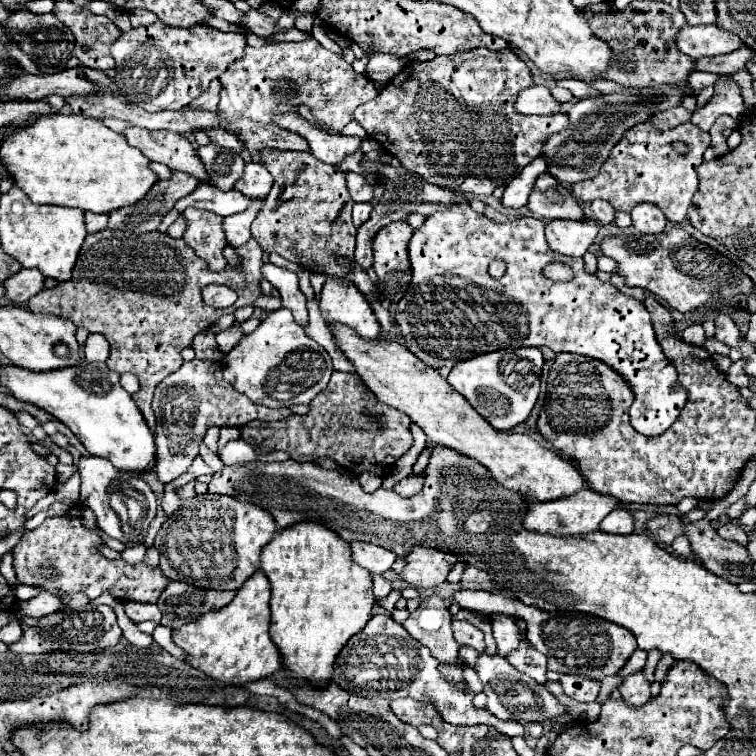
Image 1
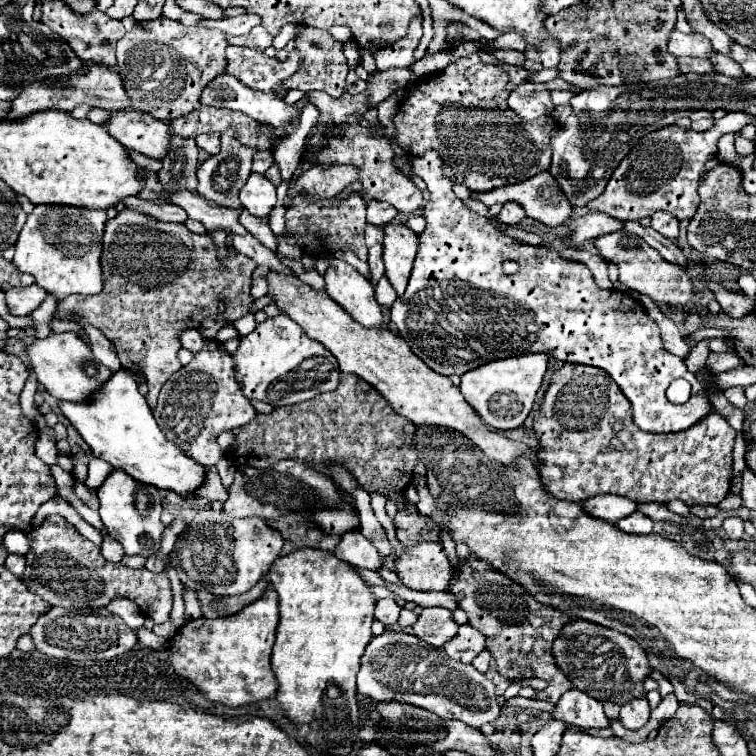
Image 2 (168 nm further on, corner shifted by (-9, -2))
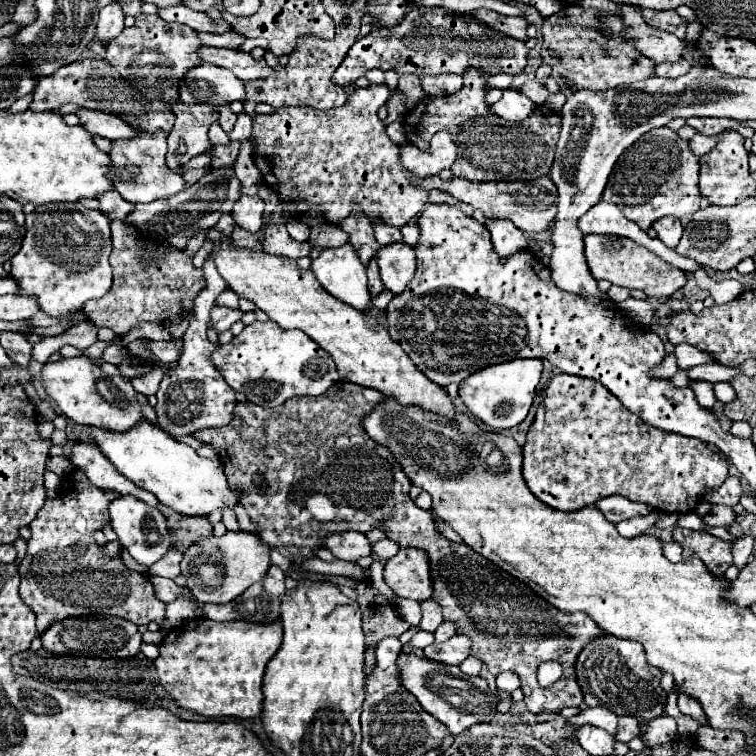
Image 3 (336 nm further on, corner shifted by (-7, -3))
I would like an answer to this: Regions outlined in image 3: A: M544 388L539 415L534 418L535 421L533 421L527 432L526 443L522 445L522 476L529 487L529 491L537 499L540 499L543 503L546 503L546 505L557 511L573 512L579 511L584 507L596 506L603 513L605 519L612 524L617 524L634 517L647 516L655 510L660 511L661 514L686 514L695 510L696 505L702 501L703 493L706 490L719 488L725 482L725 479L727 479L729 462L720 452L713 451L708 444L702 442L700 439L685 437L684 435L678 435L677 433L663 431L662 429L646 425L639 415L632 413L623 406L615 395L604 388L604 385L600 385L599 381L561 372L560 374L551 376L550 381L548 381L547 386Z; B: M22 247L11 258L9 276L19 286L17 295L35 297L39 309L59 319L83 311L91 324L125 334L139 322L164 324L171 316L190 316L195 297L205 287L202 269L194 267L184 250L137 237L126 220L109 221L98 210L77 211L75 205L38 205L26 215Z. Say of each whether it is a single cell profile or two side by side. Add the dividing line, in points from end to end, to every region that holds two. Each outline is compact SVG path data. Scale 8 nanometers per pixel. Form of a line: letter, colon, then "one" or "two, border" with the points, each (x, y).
A: two, border (595, 505), (604, 496), (620, 494), (633, 501), (645, 502), (655, 509)
B: two, border (110, 221), (112, 248), (108, 260), (111, 286), (105, 294), (88, 300), (82, 310)

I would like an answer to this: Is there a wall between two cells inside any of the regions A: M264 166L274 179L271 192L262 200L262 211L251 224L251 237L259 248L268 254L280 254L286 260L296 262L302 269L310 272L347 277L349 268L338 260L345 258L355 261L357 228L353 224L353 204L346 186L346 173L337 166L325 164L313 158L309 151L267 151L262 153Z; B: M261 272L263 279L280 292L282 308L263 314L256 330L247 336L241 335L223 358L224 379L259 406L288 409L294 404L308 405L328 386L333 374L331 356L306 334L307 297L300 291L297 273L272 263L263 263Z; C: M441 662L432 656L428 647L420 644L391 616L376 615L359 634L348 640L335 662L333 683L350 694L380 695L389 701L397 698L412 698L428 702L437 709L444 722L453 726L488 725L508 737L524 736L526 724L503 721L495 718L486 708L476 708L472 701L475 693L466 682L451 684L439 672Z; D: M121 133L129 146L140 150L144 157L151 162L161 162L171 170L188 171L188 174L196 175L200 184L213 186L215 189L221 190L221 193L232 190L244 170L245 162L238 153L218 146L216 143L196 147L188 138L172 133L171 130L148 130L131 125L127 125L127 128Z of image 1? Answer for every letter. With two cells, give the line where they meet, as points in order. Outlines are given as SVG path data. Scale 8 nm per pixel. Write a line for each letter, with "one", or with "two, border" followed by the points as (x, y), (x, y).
A: one
B: two, border (282, 307), (285, 307), (292, 314), (293, 318), (305, 328)
C: one
D: two, border (196, 147), (196, 157), (203, 166), (206, 183)

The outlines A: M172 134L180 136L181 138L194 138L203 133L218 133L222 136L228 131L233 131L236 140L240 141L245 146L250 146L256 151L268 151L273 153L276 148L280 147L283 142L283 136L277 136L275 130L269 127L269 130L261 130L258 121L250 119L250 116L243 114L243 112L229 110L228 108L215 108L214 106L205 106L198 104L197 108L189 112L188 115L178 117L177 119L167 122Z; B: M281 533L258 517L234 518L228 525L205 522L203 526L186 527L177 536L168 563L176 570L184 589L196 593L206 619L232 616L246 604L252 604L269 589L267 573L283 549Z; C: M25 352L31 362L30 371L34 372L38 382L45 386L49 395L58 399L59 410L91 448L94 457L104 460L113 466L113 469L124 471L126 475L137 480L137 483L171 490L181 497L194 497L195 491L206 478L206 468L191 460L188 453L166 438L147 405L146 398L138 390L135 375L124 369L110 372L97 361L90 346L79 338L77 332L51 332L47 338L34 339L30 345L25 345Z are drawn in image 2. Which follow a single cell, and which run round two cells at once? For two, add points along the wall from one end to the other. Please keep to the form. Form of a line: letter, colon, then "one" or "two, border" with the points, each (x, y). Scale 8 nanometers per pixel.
A: one
B: two, border (265, 577), (242, 593), (219, 595), (205, 590), (199, 590), (196, 593)
C: two, border (112, 373), (85, 401), (58, 400)

